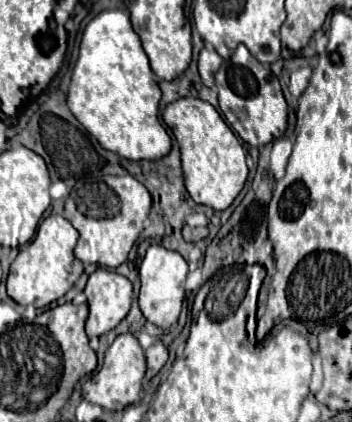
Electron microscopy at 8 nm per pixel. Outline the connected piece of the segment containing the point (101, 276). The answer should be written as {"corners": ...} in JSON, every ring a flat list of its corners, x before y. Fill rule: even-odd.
{"corners":[[98,267,90,275,84,293,90,307,86,321,88,337,114,329,128,315,132,305,132,283,124,275,104,267]]}

